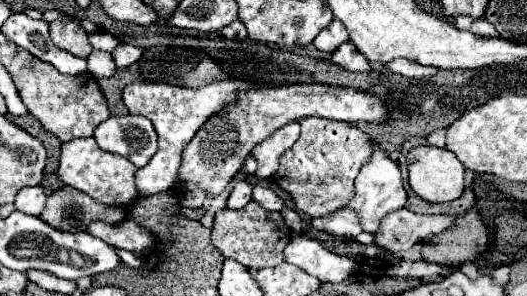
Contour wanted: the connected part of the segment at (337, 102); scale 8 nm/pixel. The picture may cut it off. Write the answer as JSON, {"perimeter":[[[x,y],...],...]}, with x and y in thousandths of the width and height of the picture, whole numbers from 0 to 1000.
{"perimeter":[[[560,280],[454,314],[454,348],[400,395],[347,503],[336,639],[343,652],[385,639],[400,666],[419,659],[435,611],[446,598],[446,584],[461,564],[461,537],[488,483],[495,483],[507,456],[514,456],[541,416],[567,409],[586,389],[658,416],[723,416],[727,402],[734,402],[734,355],[700,307],[670,307],[658,294],[628,294],[613,280]]]}

